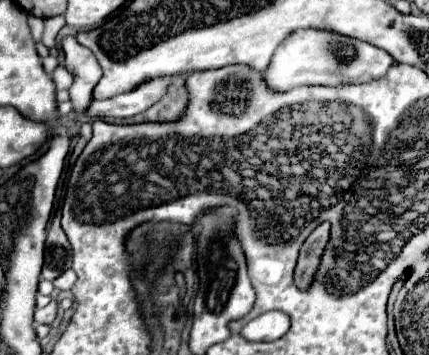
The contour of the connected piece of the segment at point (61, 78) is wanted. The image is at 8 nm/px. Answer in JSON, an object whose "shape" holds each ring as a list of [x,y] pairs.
{"shape":[[[58,67],[54,73],[52,73],[52,81],[54,81],[54,85],[56,85],[56,89],[70,89],[70,85],[72,85],[72,75],[68,73],[68,69],[64,69],[64,67]]]}

